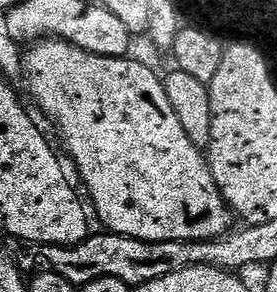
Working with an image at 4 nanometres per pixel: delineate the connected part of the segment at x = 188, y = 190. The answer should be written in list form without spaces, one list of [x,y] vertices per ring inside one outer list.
[[[39,40],[30,50],[24,56],[24,77],[30,87],[30,96],[54,123],[63,146],[70,151],[82,175],[88,200],[90,195],[93,215],[96,220],[98,215],[103,229],[116,236],[144,242],[216,240],[231,231],[230,207],[212,178],[203,149],[192,146],[192,138],[184,134],[184,126],[180,126],[176,110],[172,110],[172,102],[168,102],[161,75],[157,76],[148,65],[138,60],[97,56],[80,50],[67,40]]]

